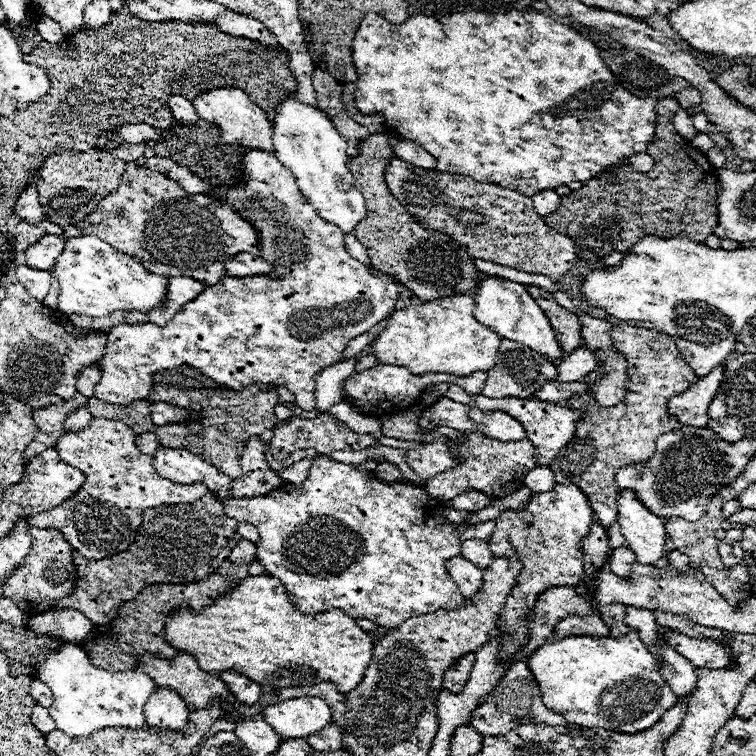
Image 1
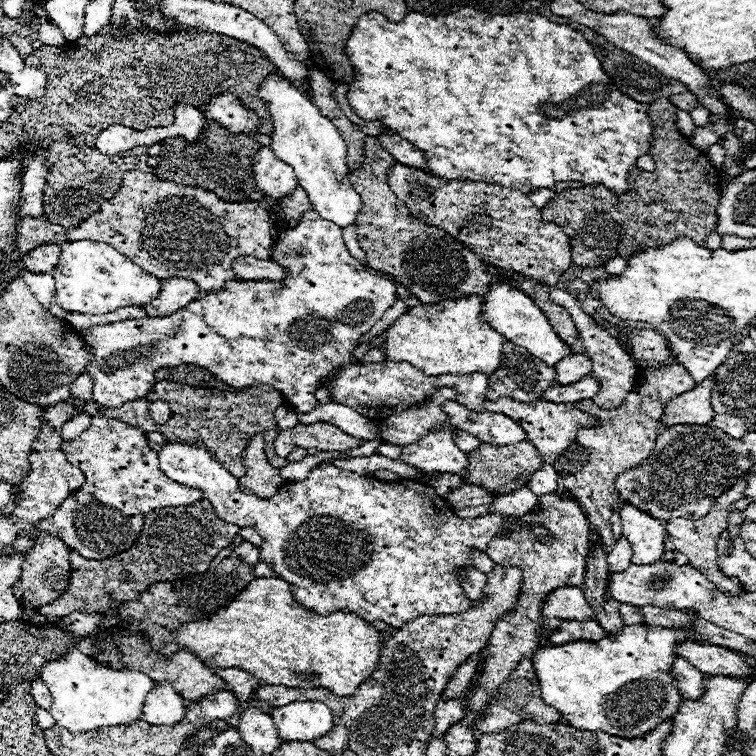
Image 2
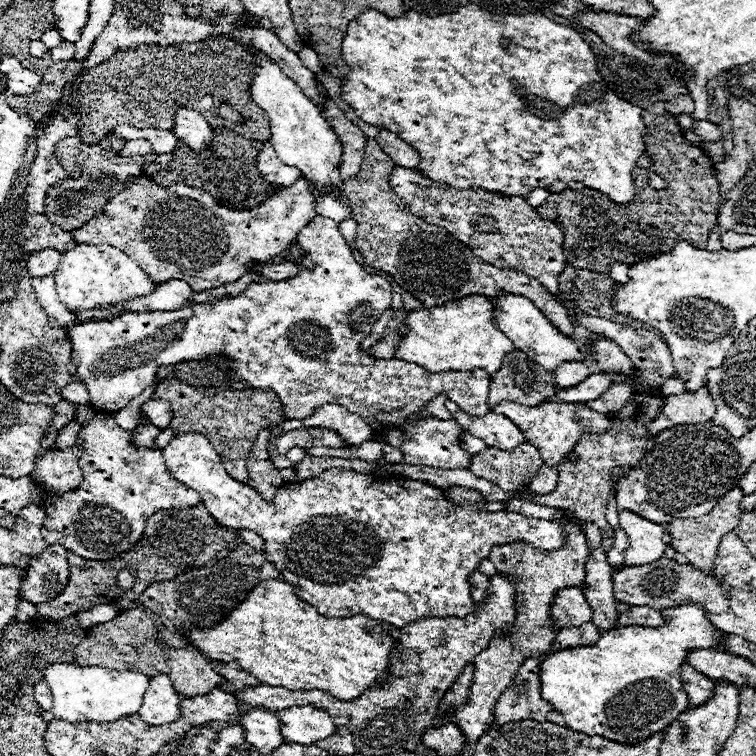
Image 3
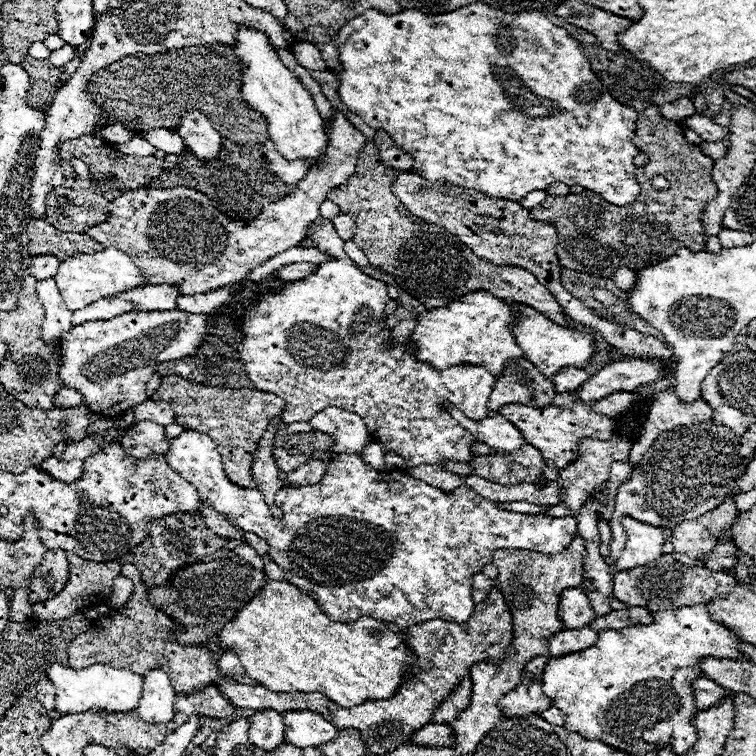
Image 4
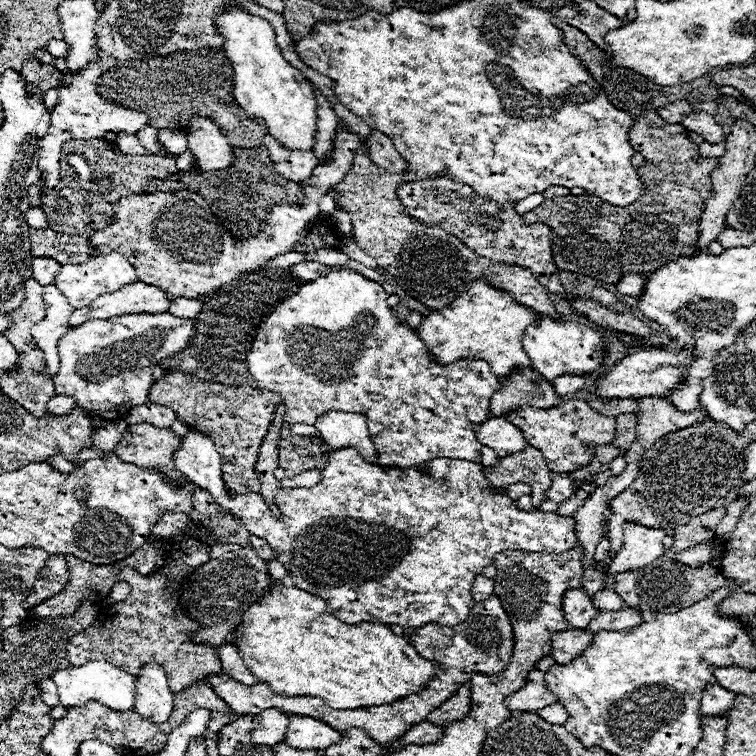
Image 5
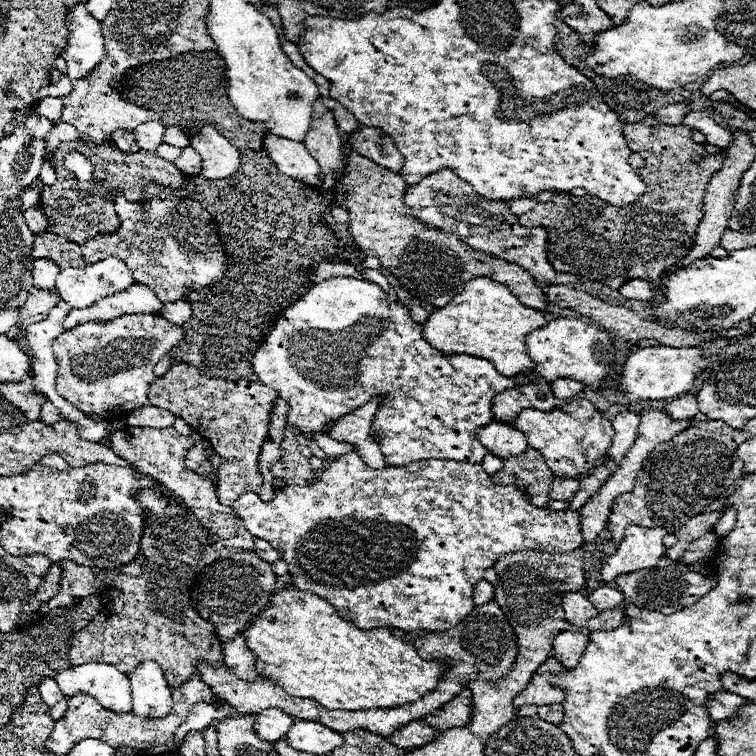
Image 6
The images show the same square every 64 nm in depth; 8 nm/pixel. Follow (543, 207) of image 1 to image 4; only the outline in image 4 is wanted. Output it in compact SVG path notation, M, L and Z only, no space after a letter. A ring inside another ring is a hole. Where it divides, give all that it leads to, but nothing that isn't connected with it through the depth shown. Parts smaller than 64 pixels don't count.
M536 190L536 192L530 192L526 198L522 198L520 204L524 204L524 208L532 210L532 208L536 208L538 204L542 204L544 198L546 198L546 192L544 192L544 190Z

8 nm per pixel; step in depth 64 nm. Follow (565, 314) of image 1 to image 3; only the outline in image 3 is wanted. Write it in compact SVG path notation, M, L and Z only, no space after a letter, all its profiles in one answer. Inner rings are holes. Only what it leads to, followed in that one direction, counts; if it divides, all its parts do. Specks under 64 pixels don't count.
M368 138L360 172L352 176L340 188L340 192L336 192L336 196L348 196L352 218L358 224L354 244L362 252L368 266L400 278L400 286L414 298L418 298L424 308L446 304L450 300L460 300L468 294L484 294L494 298L500 292L508 292L532 300L532 304L536 304L536 308L540 308L540 312L544 312L544 316L548 316L548 320L552 320L552 324L560 332L568 336L574 334L574 324L566 314L566 308L536 278L512 268L500 270L480 260L476 254L472 254L468 246L464 246L444 228L428 224L414 216L390 188L388 178L392 170L394 162L380 150L374 138Z

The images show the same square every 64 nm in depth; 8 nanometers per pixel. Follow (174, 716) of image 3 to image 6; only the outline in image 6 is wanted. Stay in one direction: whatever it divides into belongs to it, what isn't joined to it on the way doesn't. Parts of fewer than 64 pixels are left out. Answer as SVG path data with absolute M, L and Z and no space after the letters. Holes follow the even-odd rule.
M142 662L128 676L132 686L132 712L148 718L162 718L172 708L170 686L156 662Z

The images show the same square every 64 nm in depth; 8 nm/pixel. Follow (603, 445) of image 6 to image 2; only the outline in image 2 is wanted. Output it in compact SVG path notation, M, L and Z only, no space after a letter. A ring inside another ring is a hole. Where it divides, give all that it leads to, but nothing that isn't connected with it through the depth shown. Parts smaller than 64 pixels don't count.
M500 398L496 402L486 400L484 408L488 412L498 412L498 414L506 414L508 418L516 420L516 424L520 424L528 436L528 442L532 442L542 458L544 464L554 464L556 458L568 448L568 444L572 444L572 440L576 440L576 432L578 428L592 428L592 424L600 424L594 416L588 416L586 412L574 408L574 404L554 404L554 402L546 402L546 400L536 400L534 404L524 404L524 402L516 402L510 398Z

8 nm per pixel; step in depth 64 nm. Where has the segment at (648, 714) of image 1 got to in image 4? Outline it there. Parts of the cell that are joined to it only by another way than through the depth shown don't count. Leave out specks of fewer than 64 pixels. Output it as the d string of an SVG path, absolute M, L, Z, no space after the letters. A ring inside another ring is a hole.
M704 602L690 608L654 612L652 624L600 632L600 648L592 646L564 658L550 658L542 676L542 690L566 714L564 726L586 740L602 740L628 754L644 754L664 746L670 746L676 754L684 754L698 740L692 724L694 714L698 712L692 680L706 676L700 668L700 660L704 660L704 656L716 656L716 660L748 660L738 644L740 636L724 624L714 622Z

